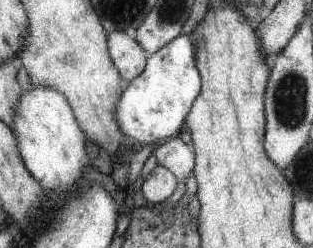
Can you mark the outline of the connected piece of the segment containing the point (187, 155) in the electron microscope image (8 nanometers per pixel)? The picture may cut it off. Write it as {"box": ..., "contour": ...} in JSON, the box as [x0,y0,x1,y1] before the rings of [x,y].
{"box":[155,135,195,183],"contour":[[[179,135],[170,141],[159,143],[155,147],[155,156],[160,166],[167,167],[178,178],[186,183],[195,173],[195,151]]]}

